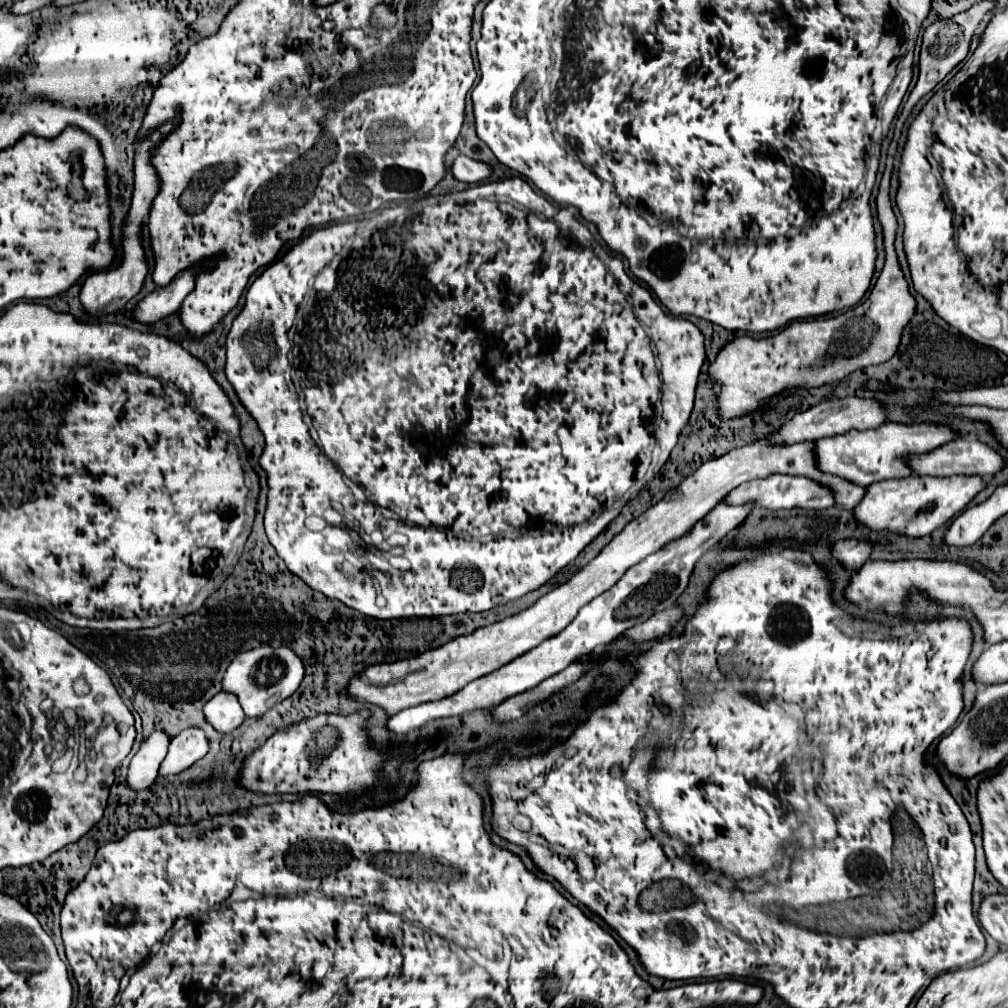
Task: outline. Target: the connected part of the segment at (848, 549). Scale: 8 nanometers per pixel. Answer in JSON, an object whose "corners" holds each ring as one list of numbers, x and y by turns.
{"corners":[[840,540,832,544,832,556,834,560,846,568,846,570,858,570,864,560,872,554,872,544,870,542,860,542,860,540]]}

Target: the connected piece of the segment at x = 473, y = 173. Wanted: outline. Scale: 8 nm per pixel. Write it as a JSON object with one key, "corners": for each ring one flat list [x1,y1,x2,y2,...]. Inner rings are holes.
{"corners":[[458,156,452,164,452,174,462,180,462,182,468,182,468,184,476,184,476,182,482,182,486,178,490,178,492,174,492,166,486,164,486,162,478,162,478,160,472,160,468,156]]}

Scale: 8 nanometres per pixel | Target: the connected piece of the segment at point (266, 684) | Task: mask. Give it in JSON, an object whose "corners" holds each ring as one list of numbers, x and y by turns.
{"corners":[[260,646,254,650,240,652,228,666,224,680,222,680,222,692,234,694,244,710,246,718,258,718,264,712,268,712,278,702,286,700,296,692,304,678,304,664,302,660,286,646,270,648]]}

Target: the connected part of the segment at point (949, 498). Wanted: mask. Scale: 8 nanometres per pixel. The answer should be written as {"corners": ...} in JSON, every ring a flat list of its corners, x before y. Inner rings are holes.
{"corners":[[906,476,894,480,872,482,866,486,864,498,854,506,854,518,868,526,870,530,890,530,892,534,922,538,946,524,958,512,966,508,966,504,984,488,980,476,948,476,948,478,932,478,932,476]]}

